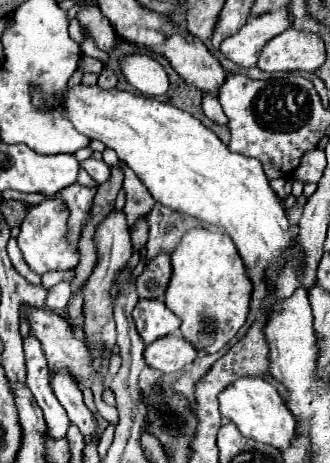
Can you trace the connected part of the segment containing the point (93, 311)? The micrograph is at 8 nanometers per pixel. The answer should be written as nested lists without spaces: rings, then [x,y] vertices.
[[[112,208],[110,214],[96,226],[94,244],[98,250],[98,260],[96,260],[96,266],[94,266],[90,278],[86,280],[86,286],[84,286],[84,308],[82,308],[84,326],[82,326],[82,330],[84,330],[84,340],[88,342],[92,356],[96,358],[102,352],[102,348],[112,350],[116,344],[116,324],[114,324],[114,316],[112,316],[110,288],[112,288],[120,268],[126,266],[128,260],[132,258],[128,222],[126,222],[126,214],[122,210]]]

